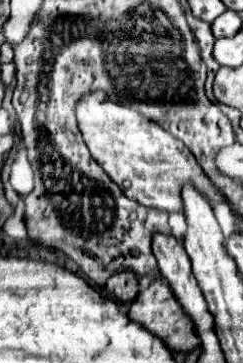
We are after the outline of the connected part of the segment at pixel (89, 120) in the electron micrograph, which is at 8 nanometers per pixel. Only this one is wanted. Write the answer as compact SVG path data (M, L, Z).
M105 91L83 95L77 103L75 117L93 159L105 169L105 173L121 187L121 191L129 199L167 213L183 211L181 187L185 183L193 183L211 201L211 205L225 201L225 197L215 189L215 185L197 165L193 153L177 137L167 133L155 121L141 117L141 113L117 105Z

